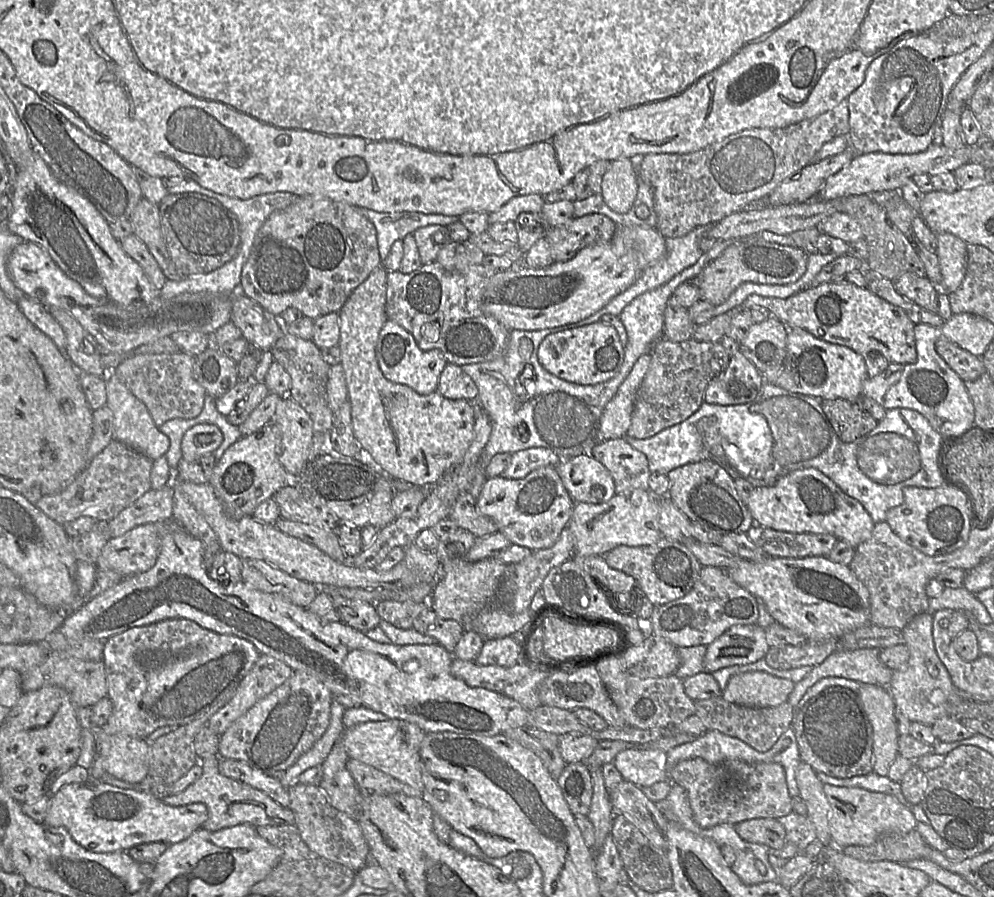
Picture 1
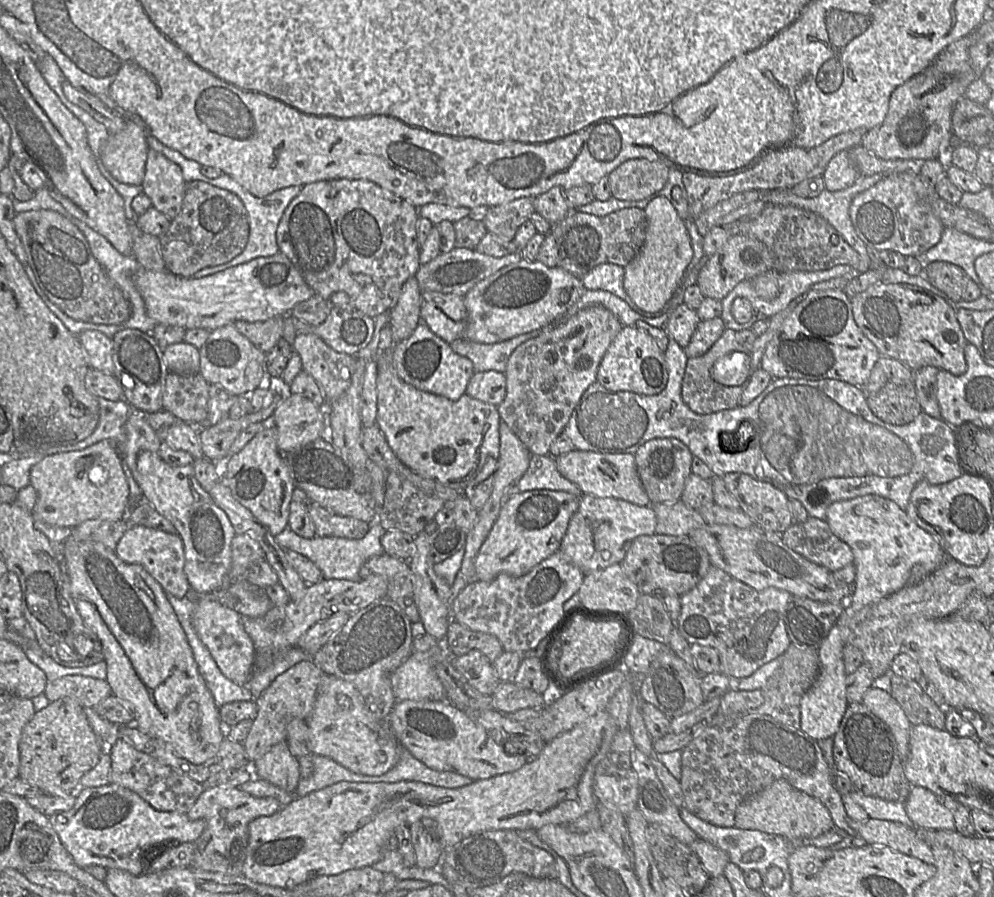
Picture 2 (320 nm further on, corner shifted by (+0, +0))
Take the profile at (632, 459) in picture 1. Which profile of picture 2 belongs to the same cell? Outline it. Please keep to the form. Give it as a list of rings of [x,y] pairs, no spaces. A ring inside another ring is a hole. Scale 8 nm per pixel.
[[[656,438],[645,442],[634,453],[637,472],[651,505],[674,503],[681,498],[686,479],[692,474],[694,456],[689,448],[675,438]]]

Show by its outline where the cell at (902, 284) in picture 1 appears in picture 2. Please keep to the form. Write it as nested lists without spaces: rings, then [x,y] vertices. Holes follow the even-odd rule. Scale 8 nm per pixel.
[[[943,261],[924,265],[922,276],[955,303],[962,300],[966,282],[971,280],[960,267]]]

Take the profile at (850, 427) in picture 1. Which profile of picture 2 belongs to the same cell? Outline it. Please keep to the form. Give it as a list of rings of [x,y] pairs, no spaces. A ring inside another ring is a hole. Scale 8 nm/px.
[[[888,382],[879,391],[867,395],[867,404],[880,420],[897,426],[912,422],[922,412],[913,383]]]

